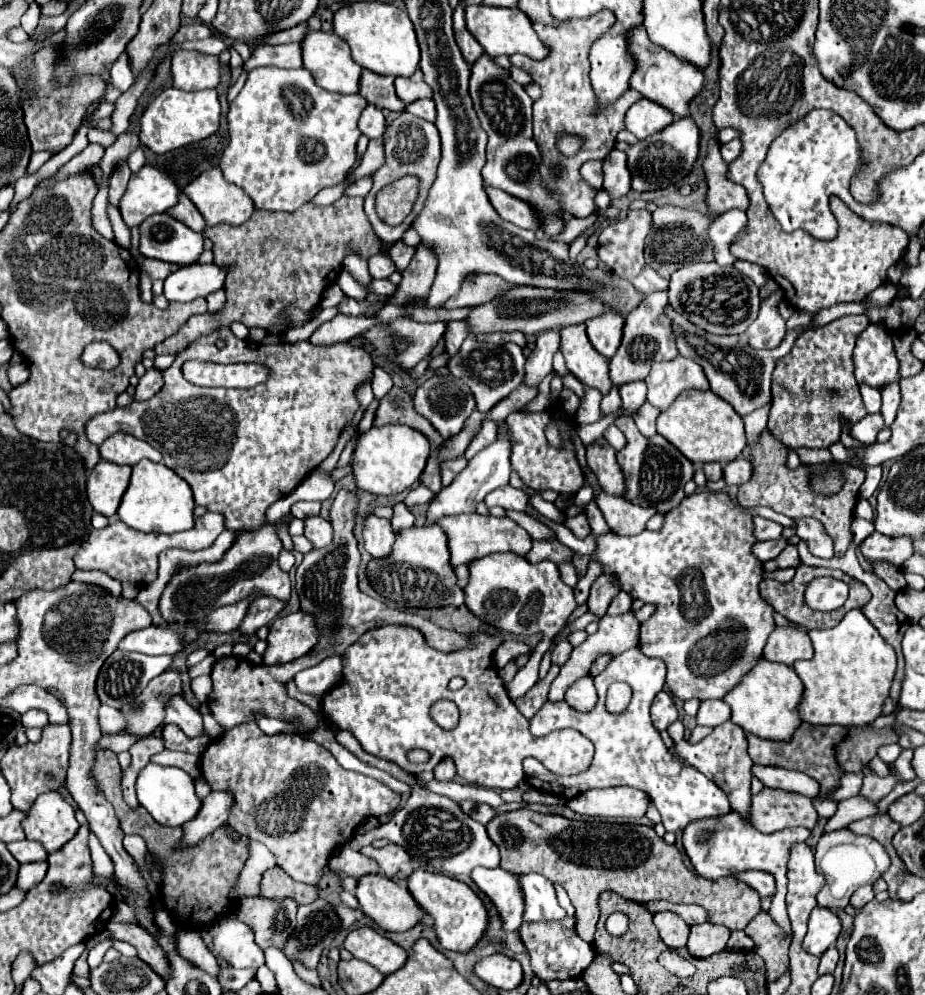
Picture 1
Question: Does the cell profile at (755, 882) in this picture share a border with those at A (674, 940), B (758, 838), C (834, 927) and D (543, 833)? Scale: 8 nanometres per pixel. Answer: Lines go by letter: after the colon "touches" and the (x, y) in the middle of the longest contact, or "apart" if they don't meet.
A: apart
B: touches (762, 871)
C: apart
D: touches (748, 885)

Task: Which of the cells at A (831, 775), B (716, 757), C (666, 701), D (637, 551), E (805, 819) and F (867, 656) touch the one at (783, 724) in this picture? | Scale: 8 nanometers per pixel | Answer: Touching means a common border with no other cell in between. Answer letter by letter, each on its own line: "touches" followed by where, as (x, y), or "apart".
A: touches (774, 739)
B: touches (738, 726)
C: apart
D: touches (742, 676)
E: apart
F: touches (802, 692)

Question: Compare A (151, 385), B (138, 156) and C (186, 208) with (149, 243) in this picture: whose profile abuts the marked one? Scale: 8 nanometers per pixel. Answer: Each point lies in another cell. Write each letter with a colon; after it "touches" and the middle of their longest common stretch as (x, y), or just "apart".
A: apart
B: apart
C: touches (183, 223)

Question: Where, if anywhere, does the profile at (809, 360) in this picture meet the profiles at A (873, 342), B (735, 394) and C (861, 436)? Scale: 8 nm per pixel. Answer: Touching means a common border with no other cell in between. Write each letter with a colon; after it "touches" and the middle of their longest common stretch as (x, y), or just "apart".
A: touches (852, 353)
B: touches (775, 366)
C: touches (859, 419)

